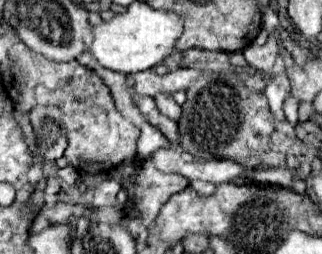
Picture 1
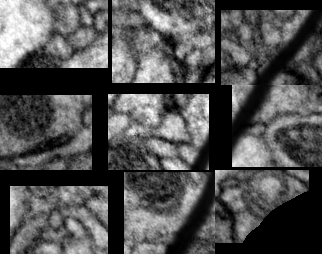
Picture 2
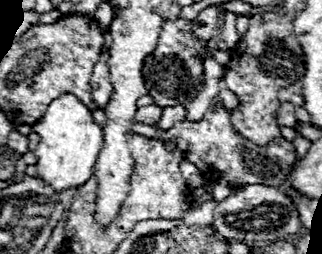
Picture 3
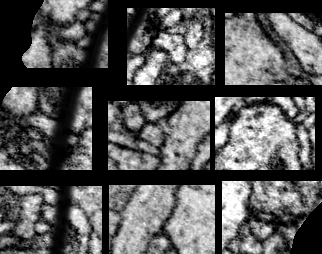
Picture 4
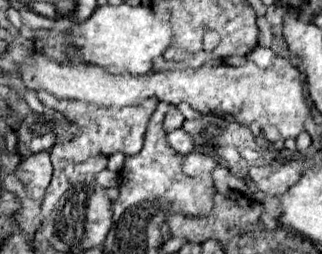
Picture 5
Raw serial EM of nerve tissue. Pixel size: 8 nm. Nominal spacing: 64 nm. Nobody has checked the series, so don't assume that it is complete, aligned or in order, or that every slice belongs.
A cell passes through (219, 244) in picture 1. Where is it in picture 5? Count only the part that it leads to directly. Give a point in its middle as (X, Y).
(214, 250)

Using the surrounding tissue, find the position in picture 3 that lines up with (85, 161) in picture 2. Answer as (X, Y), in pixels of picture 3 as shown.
(201, 64)

